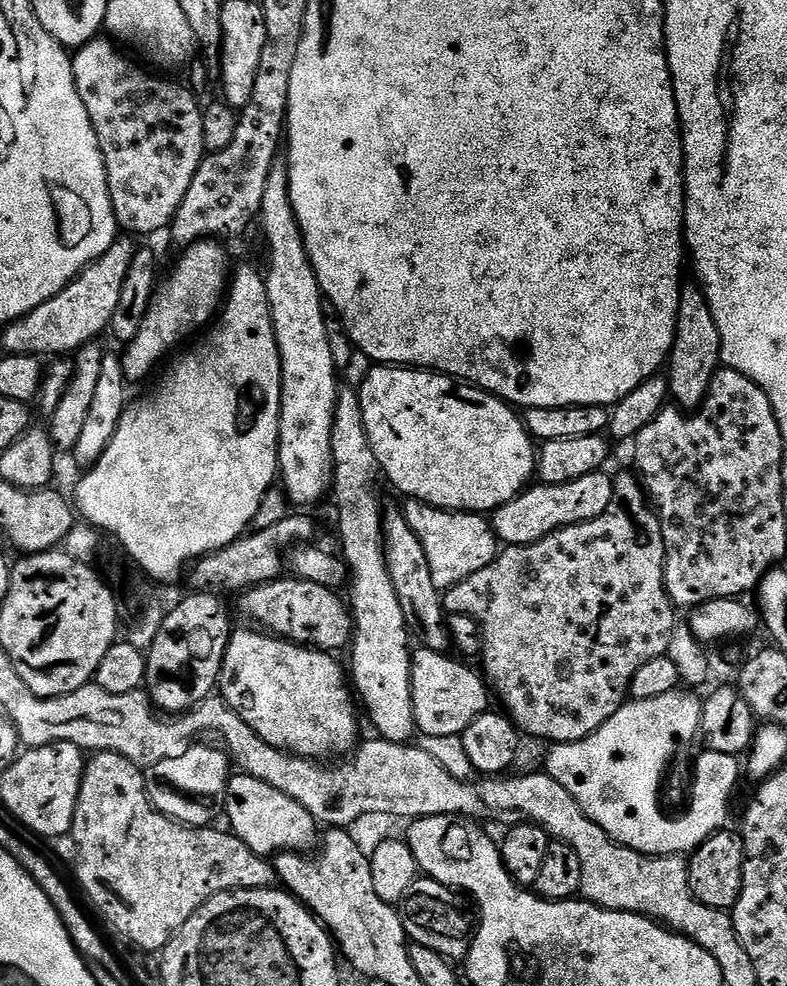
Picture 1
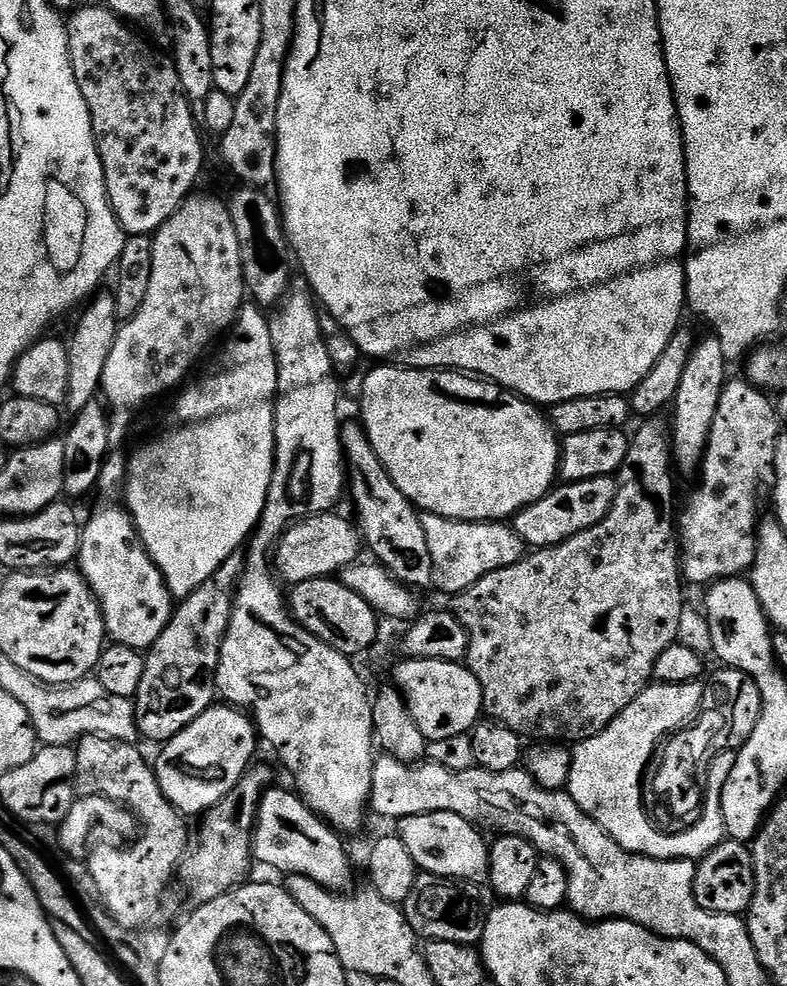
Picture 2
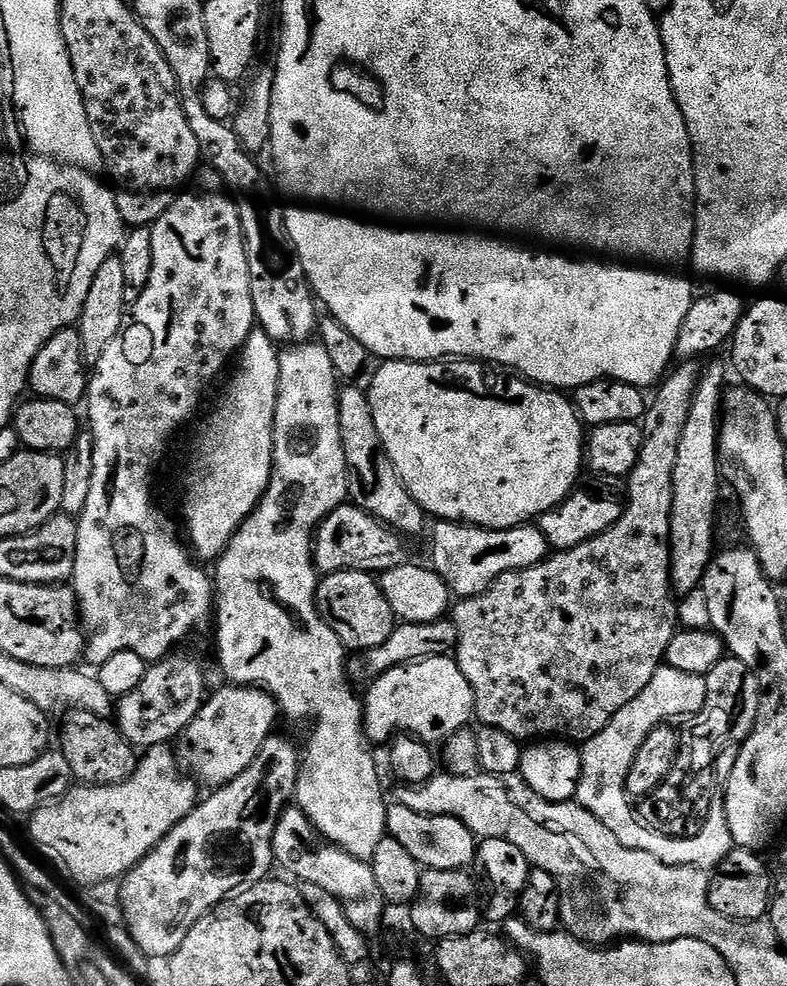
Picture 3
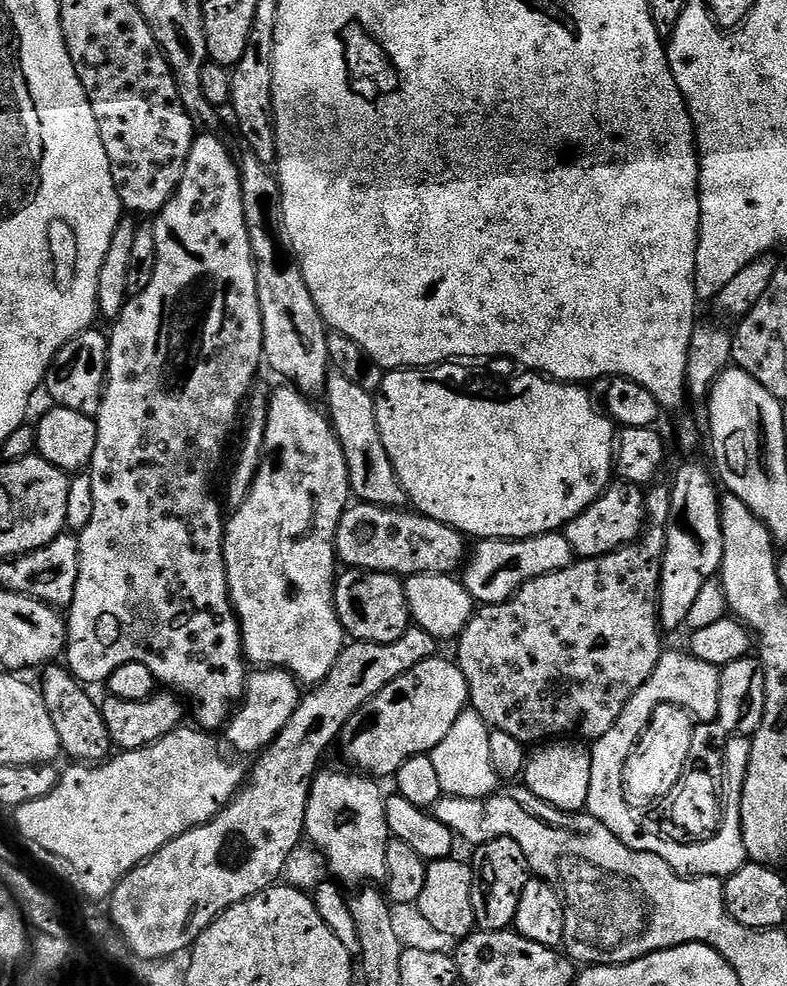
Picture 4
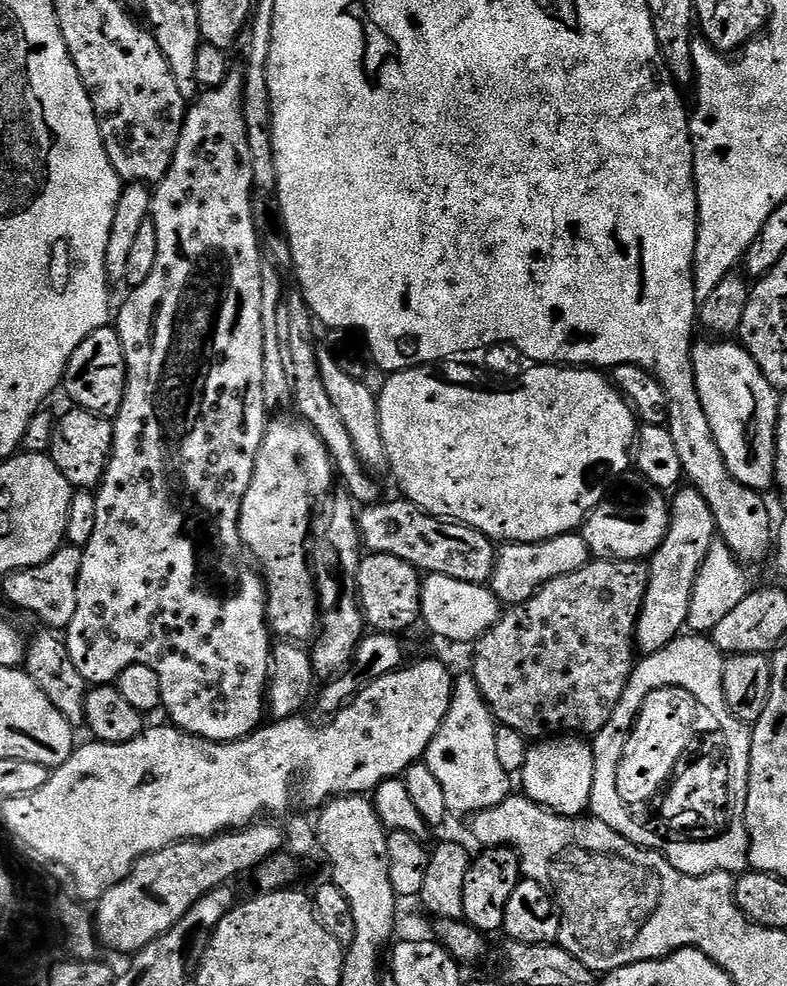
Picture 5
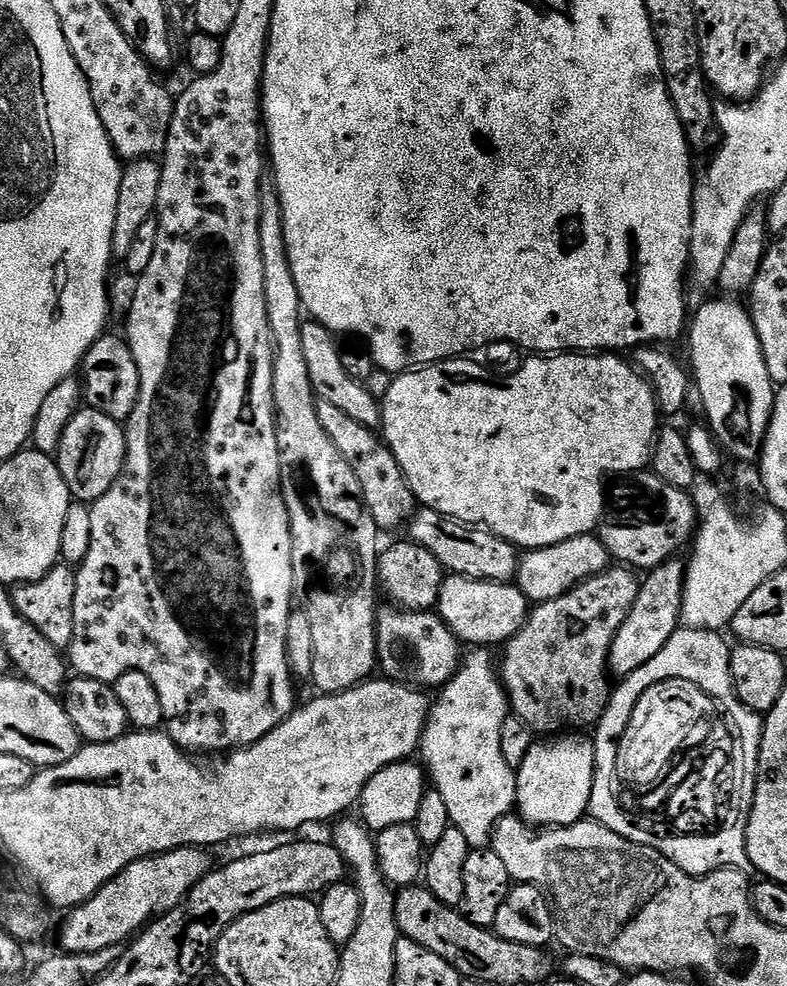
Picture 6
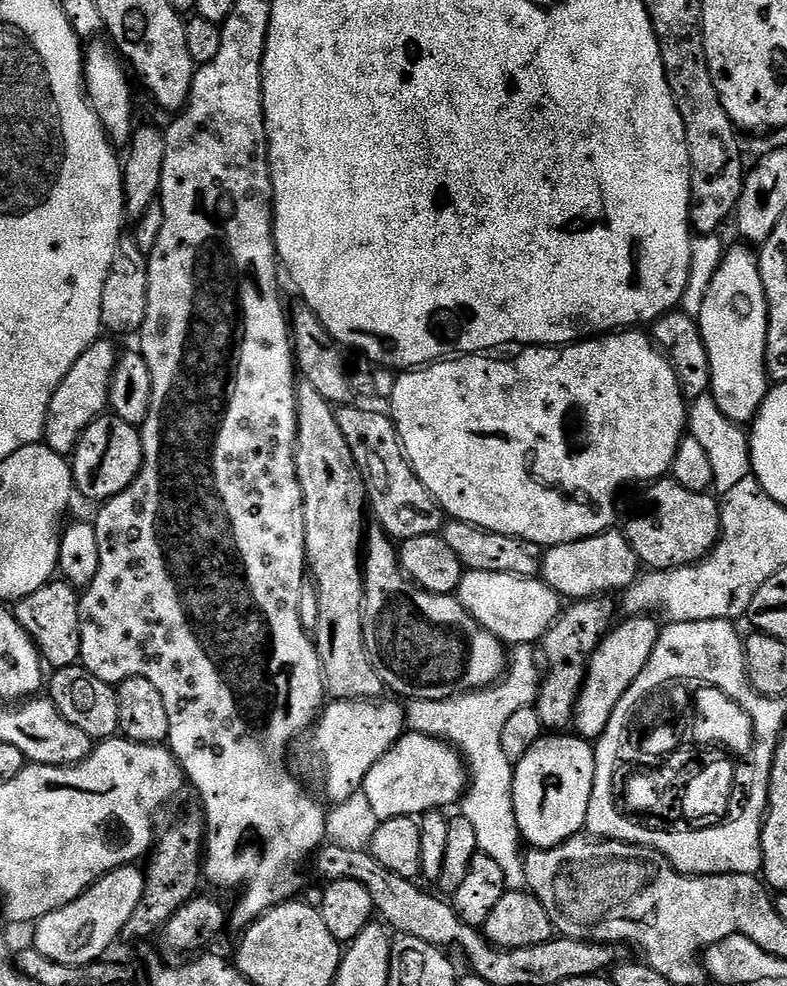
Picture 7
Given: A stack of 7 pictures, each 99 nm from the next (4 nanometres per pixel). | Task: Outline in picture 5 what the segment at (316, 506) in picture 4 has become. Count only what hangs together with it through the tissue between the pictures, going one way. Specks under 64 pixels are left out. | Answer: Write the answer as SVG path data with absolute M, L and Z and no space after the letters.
M288 418L273 419L264 431L264 441L254 466L254 478L250 478L250 490L246 490L246 498L242 498L240 540L247 555L258 565L266 585L269 629L285 641L308 642L318 631L316 581L310 567L310 537L314 532L312 499L331 490L334 465L326 446L316 437L309 424L299 418L284 419Z

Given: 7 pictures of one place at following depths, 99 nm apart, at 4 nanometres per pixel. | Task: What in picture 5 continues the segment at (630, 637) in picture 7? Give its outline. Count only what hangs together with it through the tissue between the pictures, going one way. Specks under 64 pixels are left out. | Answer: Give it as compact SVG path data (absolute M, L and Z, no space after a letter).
M695 486L681 487L671 497L670 507L668 533L660 548L650 557L648 589L636 623L635 645L644 656L662 650L685 631L698 570L702 570L702 562L706 562L710 546L718 540L714 514L710 514L706 498L702 498Z

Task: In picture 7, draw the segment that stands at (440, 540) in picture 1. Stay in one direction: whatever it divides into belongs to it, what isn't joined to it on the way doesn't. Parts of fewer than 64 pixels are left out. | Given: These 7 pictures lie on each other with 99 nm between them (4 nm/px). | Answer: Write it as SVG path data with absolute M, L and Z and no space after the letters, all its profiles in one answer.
M616 531L599 532L596 536L551 545L543 553L540 562L540 576L544 583L549 584L562 598L572 602L604 598L612 594L608 592L623 593L641 575L642 565L627 535L623 531Z

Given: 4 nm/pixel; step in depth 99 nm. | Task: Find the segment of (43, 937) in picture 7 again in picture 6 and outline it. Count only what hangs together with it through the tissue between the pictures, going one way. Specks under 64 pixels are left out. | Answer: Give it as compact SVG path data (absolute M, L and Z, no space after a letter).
M196 846L176 848L173 852L147 856L134 861L130 866L126 866L126 870L122 870L113 880L106 882L106 886L102 886L102 890L98 890L98 894L94 894L85 904L80 904L65 915L68 917L64 922L62 920L62 927L58 932L60 948L65 953L90 955L104 950L108 946L131 941L153 918L159 918L165 912L174 910L180 905L188 895L188 891L209 872L210 863L208 864L207 858L200 852L203 851Z

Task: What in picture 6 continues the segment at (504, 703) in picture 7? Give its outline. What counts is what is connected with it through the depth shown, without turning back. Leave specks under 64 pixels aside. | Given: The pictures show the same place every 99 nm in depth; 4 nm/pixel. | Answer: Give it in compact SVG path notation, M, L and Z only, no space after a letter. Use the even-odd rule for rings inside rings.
M476 650L472 657L461 663L455 676L439 689L438 696L444 701L440 708L429 707L428 721L424 724L424 733L420 739L419 755L424 755L422 764L430 773L434 790L442 794L446 802L446 810L451 827L462 830L466 834L469 849L487 848L492 839L493 831L503 816L509 815L516 808L516 772L502 758L502 726L504 720L496 708L484 708L480 700L501 700L506 696L504 682L500 678L497 665L487 656L487 651ZM460 700L468 700L464 708L460 708ZM432 771L432 772L431 772Z

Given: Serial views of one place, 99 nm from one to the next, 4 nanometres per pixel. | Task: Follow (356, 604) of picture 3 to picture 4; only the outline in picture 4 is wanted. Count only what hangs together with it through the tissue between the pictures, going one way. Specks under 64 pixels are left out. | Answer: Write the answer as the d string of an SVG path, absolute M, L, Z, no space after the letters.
M361 568L341 571L336 578L334 599L340 625L353 641L375 644L398 642L412 624L404 580L392 572L364 572Z

